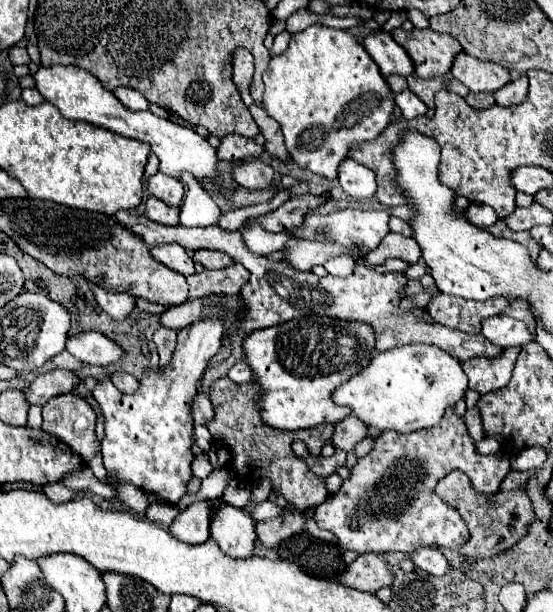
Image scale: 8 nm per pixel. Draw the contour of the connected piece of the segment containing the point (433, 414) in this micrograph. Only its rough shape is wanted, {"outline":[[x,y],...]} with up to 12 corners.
{"outline":[[406,344],[332,400],[380,432],[436,426],[464,400],[460,360]]}

